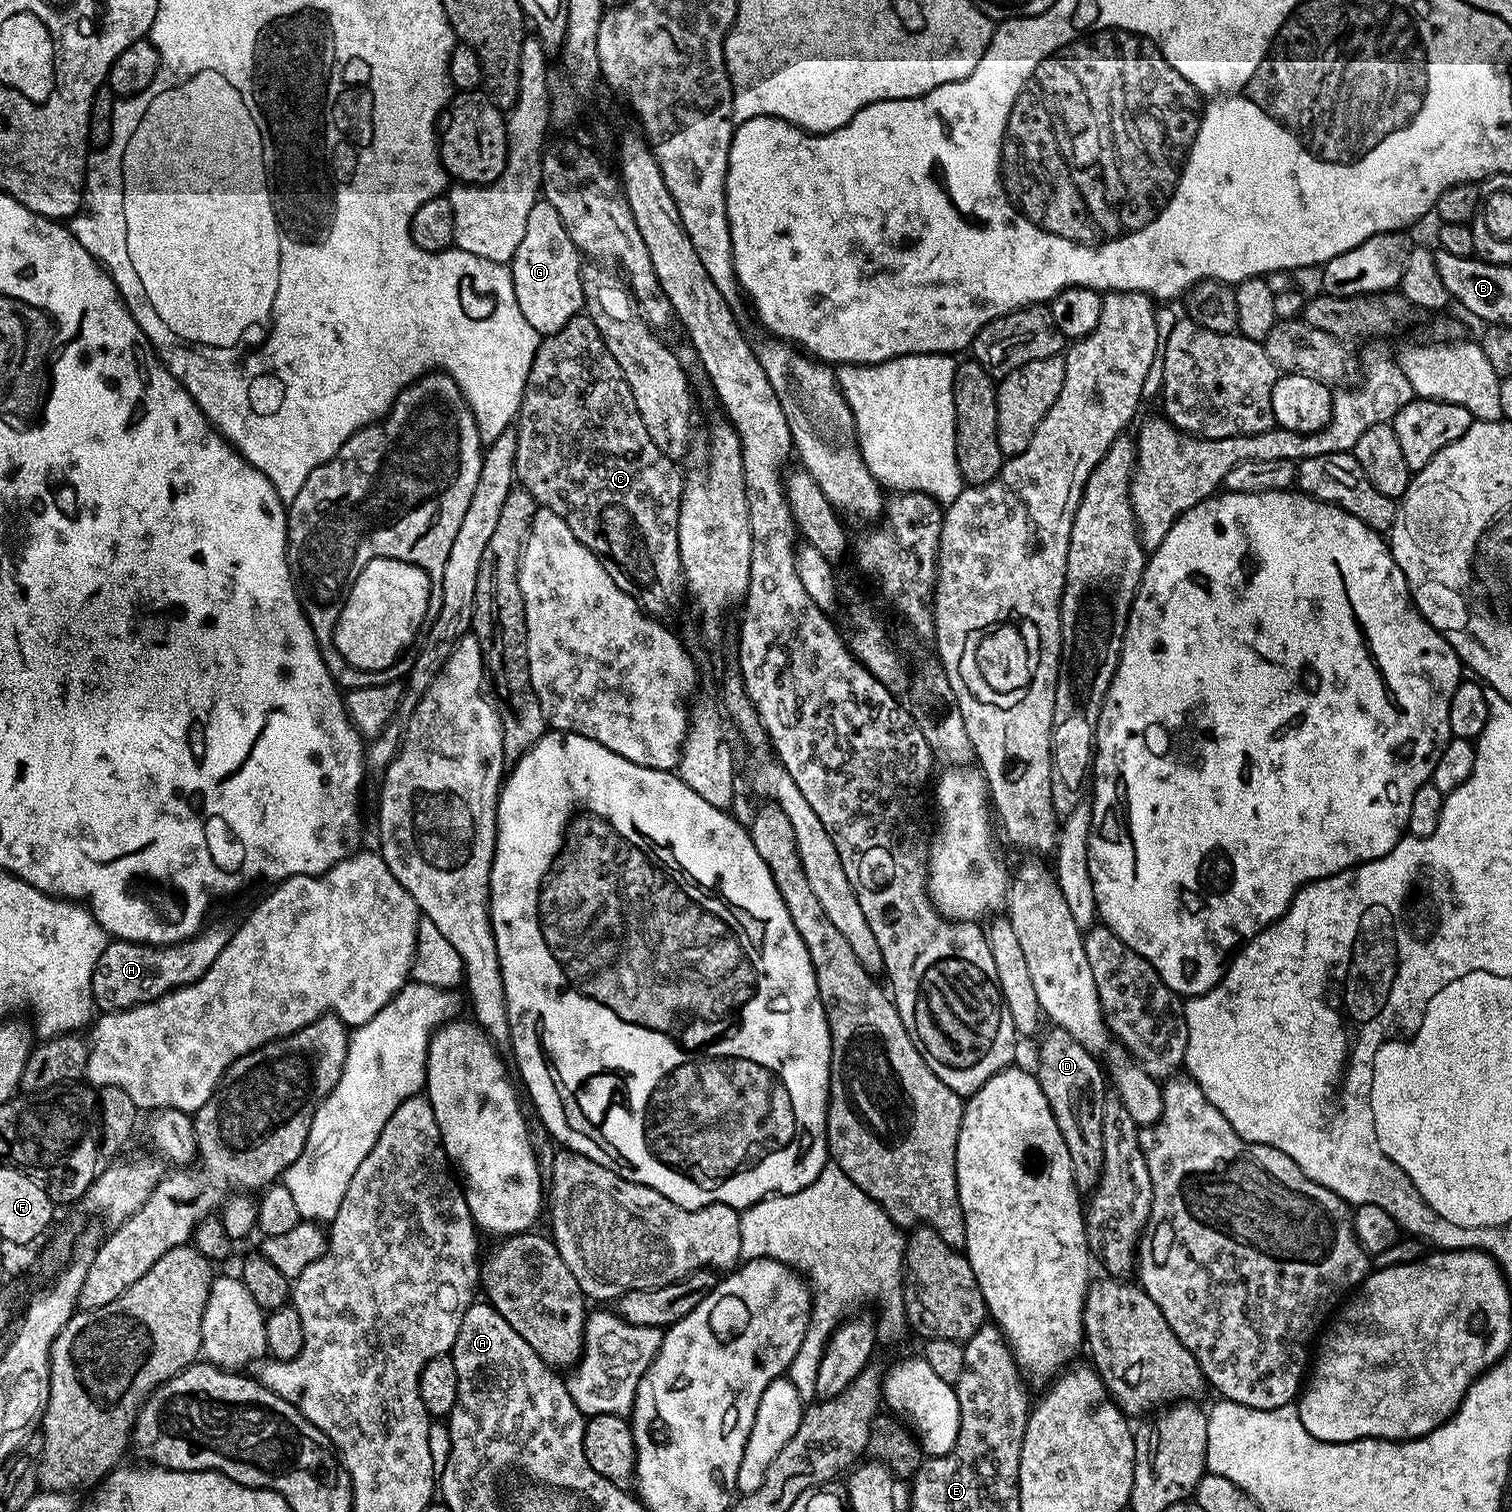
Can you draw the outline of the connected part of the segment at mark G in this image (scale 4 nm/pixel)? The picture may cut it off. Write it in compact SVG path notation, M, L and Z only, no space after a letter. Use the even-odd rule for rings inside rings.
M546 199L536 200L526 217L526 234L522 234L518 250L514 250L510 271L519 309L526 322L541 336L557 332L583 311L581 267L582 253L570 242L570 234L566 234L558 210Z

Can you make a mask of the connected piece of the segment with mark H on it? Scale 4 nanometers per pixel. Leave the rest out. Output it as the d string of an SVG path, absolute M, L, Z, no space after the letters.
M210 924L199 934L178 944L135 944L132 940L113 939L106 950L102 950L98 966L94 966L92 999L95 1007L101 1013L125 1012L127 1008L154 1002L175 988L198 982L198 978L214 966L218 954L222 954L222 950L232 941L231 927Z

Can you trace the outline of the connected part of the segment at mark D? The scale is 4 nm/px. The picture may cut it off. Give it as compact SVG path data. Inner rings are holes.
M1052 1026L1049 1032L1045 1031L1039 1037L1040 1040L1040 1061L1034 1067L1034 1075L1040 1084L1042 1094L1046 1094L1046 1102L1054 1114L1054 1122L1058 1122L1058 1130L1062 1134L1062 1142L1066 1142L1066 1150L1070 1150L1070 1166L1072 1177L1075 1180L1077 1192L1086 1196L1096 1188L1098 1178L1101 1174L1101 1166L1104 1164L1102 1154L1102 1106L1108 1095L1108 1084L1106 1072L1103 1065L1098 1064L1099 1060L1095 1053L1092 1053L1075 1038L1070 1038L1066 1030Z

